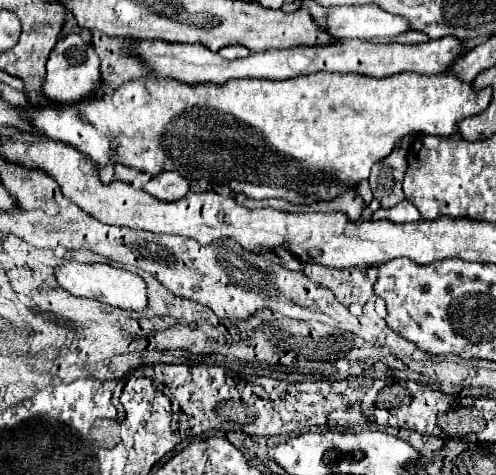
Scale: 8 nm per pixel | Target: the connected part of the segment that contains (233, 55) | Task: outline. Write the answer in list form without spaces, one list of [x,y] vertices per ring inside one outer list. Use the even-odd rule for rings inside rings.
[[[225,46],[223,50],[219,50],[219,56],[227,58],[227,60],[237,60],[237,58],[245,58],[249,54],[247,48],[243,46]]]

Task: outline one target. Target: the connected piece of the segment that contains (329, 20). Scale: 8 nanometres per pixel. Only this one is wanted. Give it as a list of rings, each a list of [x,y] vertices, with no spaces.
[[[367,4],[367,6],[329,6],[323,28],[329,32],[329,36],[341,38],[341,40],[343,38],[371,40],[375,36],[397,36],[399,32],[407,32],[409,24],[403,18],[385,12],[383,8],[379,8],[375,4]]]

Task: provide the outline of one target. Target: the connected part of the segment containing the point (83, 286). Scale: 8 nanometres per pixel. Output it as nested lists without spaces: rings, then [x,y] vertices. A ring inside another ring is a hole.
[[[65,260],[57,268],[57,280],[73,296],[93,298],[93,300],[99,300],[103,304],[109,304],[109,306],[115,306],[121,310],[143,312],[147,308],[147,302],[149,302],[147,286],[145,286],[141,276],[127,272],[127,270],[111,268],[109,264],[79,264],[75,260]]]

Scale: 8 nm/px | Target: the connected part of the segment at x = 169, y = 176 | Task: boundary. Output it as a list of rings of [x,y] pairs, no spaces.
[[[163,172],[153,176],[143,190],[151,196],[155,196],[157,200],[163,202],[175,202],[179,200],[183,194],[189,192],[189,182],[185,178],[181,178],[177,172]]]

